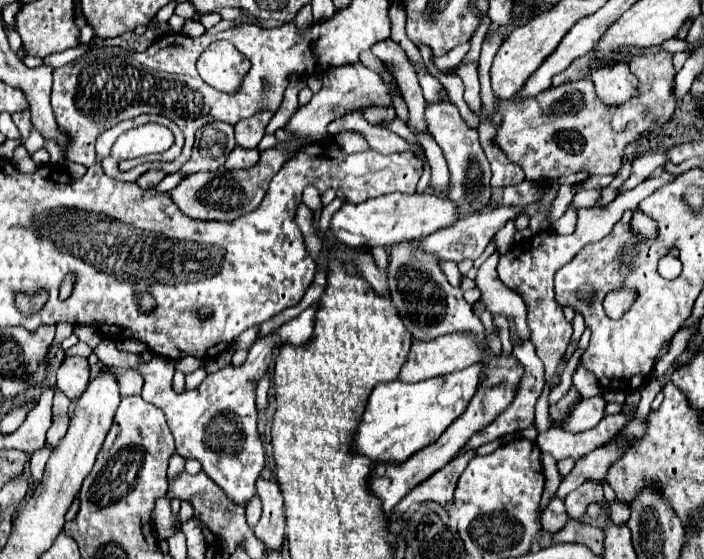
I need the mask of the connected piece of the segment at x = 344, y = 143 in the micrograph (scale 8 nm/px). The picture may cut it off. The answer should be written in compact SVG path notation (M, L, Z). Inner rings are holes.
M340 131L340 133L336 135L336 139L338 139L340 147L342 147L346 153L356 153L356 151L368 149L368 143L366 143L364 135L358 133L358 131Z

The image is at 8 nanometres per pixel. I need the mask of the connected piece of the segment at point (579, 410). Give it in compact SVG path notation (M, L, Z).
M602 397L582 399L580 405L572 411L572 415L562 423L562 427L568 429L570 433L592 429L604 417L604 407L606 407L606 401Z

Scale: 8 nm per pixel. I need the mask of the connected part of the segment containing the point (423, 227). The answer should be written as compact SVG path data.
M390 193L376 199L368 199L364 203L352 205L344 203L332 217L332 233L342 243L346 243L352 249L374 249L374 247L388 247L390 243L402 243L418 237L426 237L438 229L444 229L446 225L452 225L460 219L460 211L456 203L444 195L434 193Z

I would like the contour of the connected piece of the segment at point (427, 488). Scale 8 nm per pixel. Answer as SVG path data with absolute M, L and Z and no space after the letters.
M474 449L470 451L464 451L462 455L456 455L454 459L450 459L440 471L436 471L432 477L428 477L428 481L416 485L396 507L394 507L394 513L404 513L412 501L436 501L440 505L446 505L452 495L454 495L454 489L456 489L456 481L460 477L460 473L468 467L470 459L476 455Z

